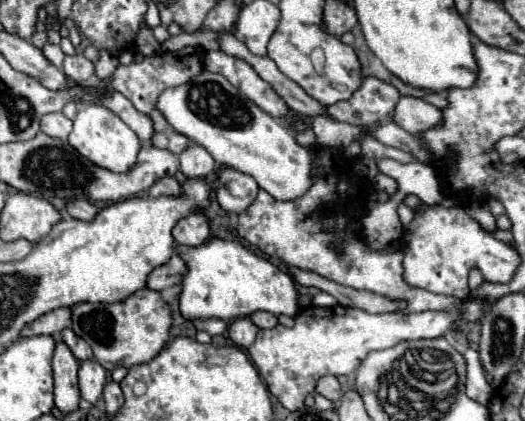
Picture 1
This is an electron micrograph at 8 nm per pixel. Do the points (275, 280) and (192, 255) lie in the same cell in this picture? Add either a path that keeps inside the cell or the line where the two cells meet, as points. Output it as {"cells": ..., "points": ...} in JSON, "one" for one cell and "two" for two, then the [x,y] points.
{"cells":"one","points":[[272,283],[228,282]]}

